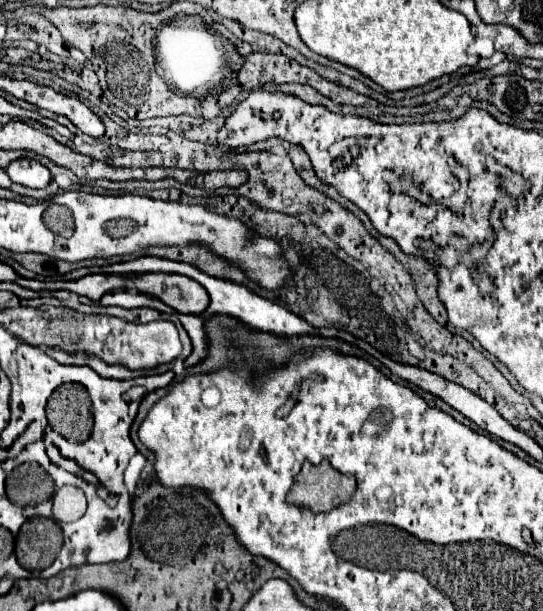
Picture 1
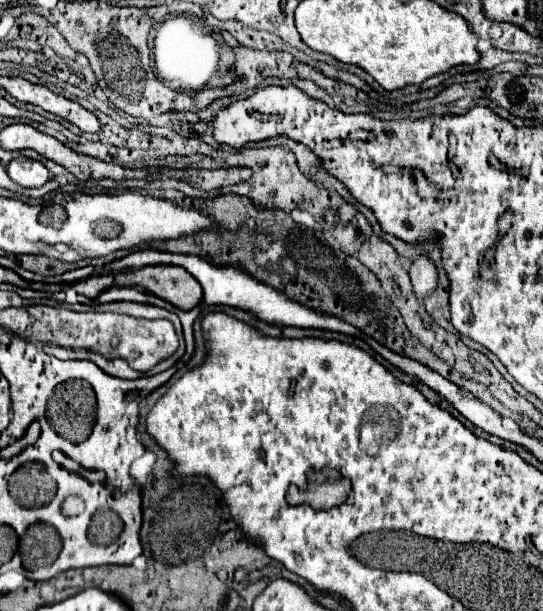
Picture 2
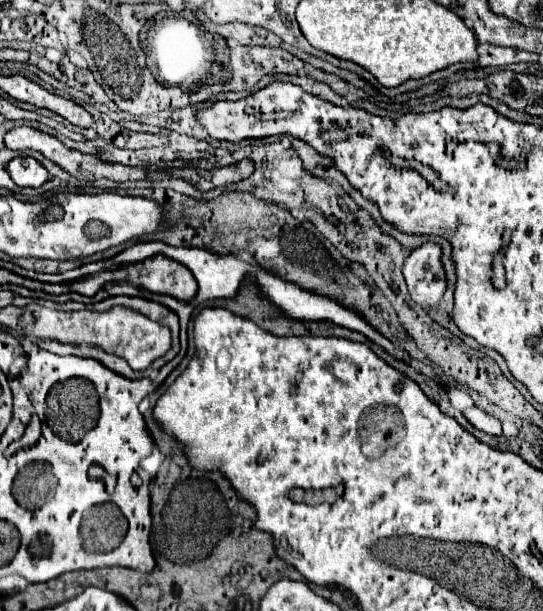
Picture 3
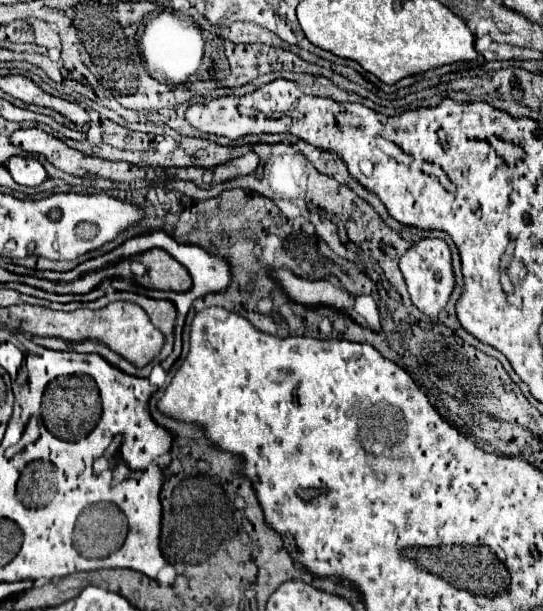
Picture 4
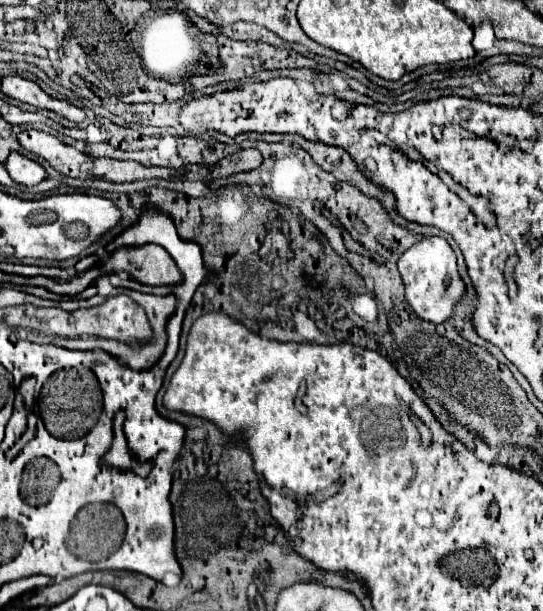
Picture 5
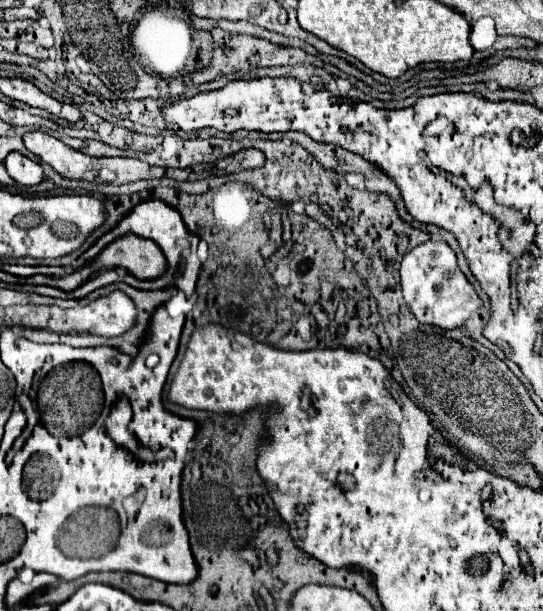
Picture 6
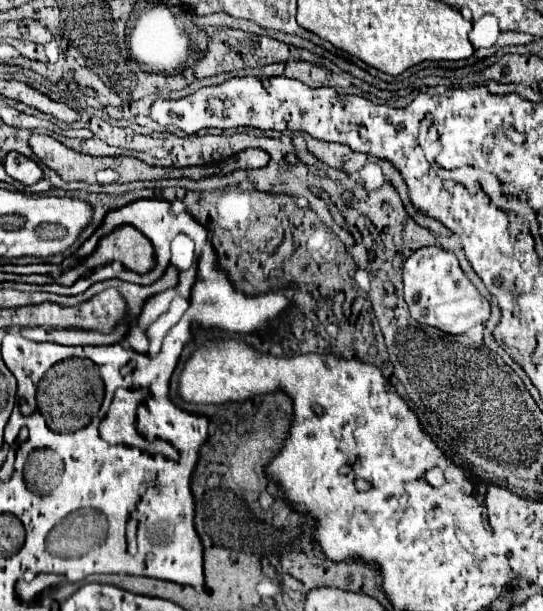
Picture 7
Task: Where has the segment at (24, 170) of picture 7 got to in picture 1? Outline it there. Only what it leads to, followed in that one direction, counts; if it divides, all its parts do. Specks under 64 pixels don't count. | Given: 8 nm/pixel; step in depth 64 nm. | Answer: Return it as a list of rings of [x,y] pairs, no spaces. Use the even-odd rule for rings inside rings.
[[[20,158],[14,160],[8,168],[6,168],[8,176],[12,182],[28,186],[28,188],[46,188],[52,180],[52,174],[46,166],[42,166],[40,162],[32,160],[32,158]]]

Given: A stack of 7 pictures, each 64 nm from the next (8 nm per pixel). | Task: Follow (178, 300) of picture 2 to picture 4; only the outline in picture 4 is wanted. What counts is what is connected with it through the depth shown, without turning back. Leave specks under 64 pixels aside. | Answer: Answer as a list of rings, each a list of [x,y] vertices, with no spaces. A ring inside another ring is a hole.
[[[148,250],[136,258],[146,266],[146,274],[142,278],[134,278],[136,284],[150,290],[172,290],[172,292],[188,292],[192,288],[192,278],[188,270],[176,262],[164,250]]]

